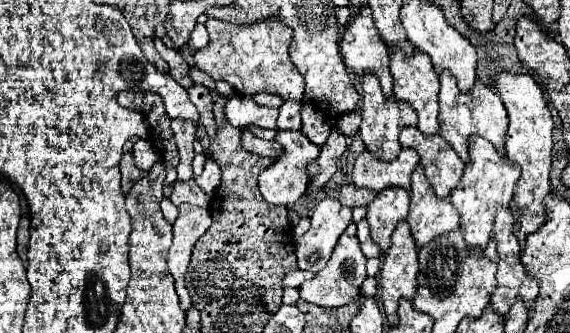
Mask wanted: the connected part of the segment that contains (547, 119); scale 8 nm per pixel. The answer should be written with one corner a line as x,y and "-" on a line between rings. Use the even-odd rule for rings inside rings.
499,71
493,75
495,91
501,97
507,115
509,131
505,135
505,153
507,157
521,167
521,177
515,185
513,203
517,205
517,239
523,245
525,237
537,231
545,223
545,197
549,195
549,167
551,167
551,149
553,149
553,117
543,99
541,87
529,73
511,73

